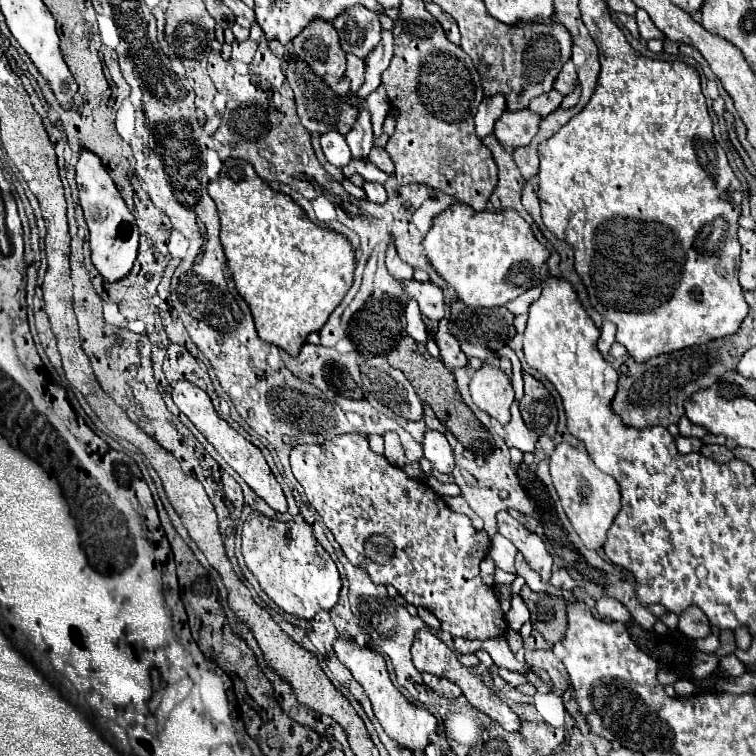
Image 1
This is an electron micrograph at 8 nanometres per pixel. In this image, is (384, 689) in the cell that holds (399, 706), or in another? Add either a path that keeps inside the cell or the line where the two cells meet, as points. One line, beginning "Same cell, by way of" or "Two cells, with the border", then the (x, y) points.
Same cell, by way of (387, 702)

